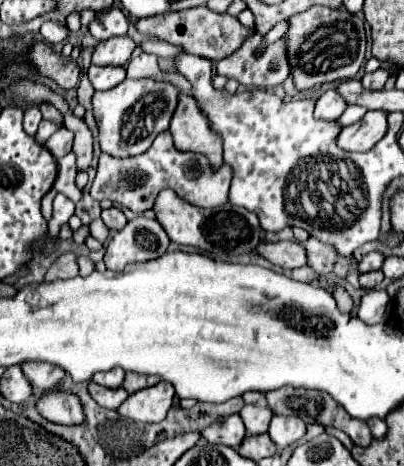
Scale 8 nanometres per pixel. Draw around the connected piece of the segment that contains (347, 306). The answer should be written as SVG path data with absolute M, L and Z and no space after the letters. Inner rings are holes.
M335 288L333 296L335 296L335 300L337 300L337 306L339 306L343 312L351 312L353 302L351 302L351 296L349 296L343 288Z

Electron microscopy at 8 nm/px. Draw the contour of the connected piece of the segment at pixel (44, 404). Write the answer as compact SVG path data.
M51 390L51 392L43 394L37 400L35 408L49 422L63 424L63 426L83 424L83 420L85 420L85 412L83 412L83 404L81 404L79 396L63 392L63 390Z

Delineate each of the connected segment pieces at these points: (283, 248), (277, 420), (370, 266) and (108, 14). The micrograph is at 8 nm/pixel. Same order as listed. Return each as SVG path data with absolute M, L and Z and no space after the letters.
M261 242L257 254L281 268L301 268L307 264L307 250L299 242Z
M275 416L269 424L269 436L277 444L277 448L285 448L287 444L297 442L305 434L305 422L297 416Z
M369 252L369 254L363 256L363 260L359 262L359 274L379 270L381 264L383 264L383 260L385 260L385 256L383 256L381 252Z
M109 8L101 14L97 14L97 18L89 24L89 32L97 40L107 40L113 36L125 36L127 28L129 28L129 20L119 8Z

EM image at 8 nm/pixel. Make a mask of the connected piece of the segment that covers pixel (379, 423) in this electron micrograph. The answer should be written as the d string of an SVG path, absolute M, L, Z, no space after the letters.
M375 418L375 420L369 420L369 422L367 422L367 426L371 428L373 440L381 440L381 438L385 436L385 432L387 432L387 424L385 424L383 420L379 420L379 418Z

